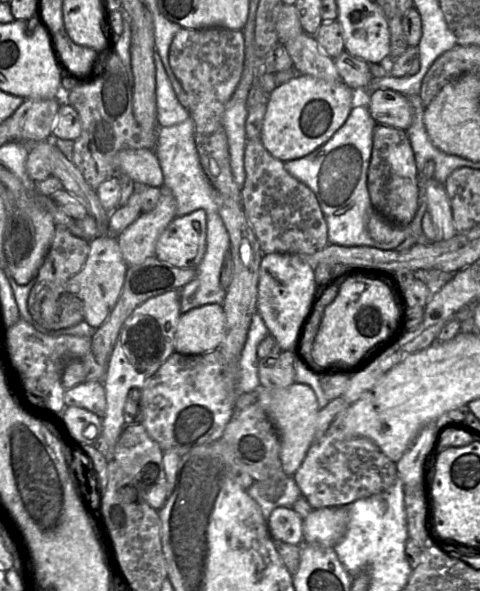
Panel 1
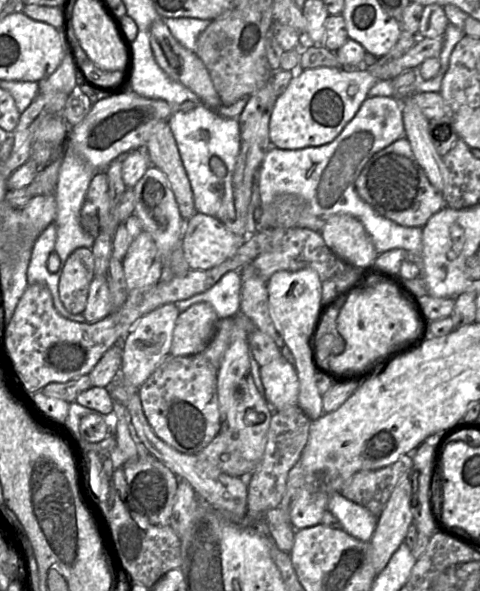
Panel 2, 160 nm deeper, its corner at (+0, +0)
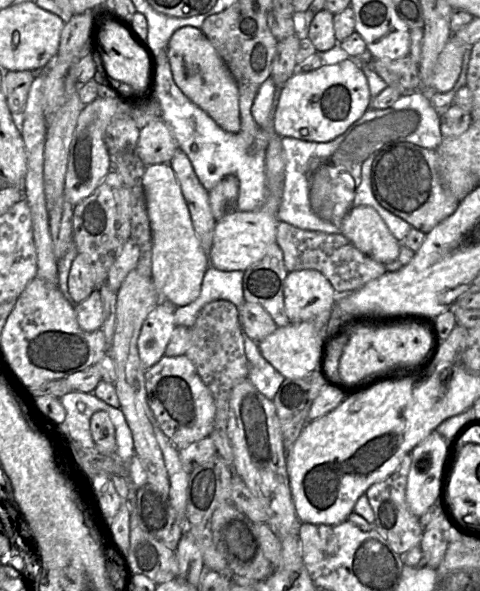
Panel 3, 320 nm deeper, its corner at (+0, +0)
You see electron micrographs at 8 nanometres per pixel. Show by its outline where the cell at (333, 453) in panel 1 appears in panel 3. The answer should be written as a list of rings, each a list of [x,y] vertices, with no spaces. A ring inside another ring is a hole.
[[[406,454],[398,468],[390,476],[371,485],[364,494],[368,498],[375,516],[375,531],[386,539],[400,555],[420,546],[424,534],[419,517],[411,512],[406,502],[406,486],[410,465],[411,454]]]

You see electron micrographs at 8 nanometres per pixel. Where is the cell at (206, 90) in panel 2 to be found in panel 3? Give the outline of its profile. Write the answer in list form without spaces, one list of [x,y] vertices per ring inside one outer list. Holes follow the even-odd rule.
[[[182,27],[168,45],[173,79],[180,90],[227,133],[240,132],[239,91],[237,83],[211,42],[200,28]]]

